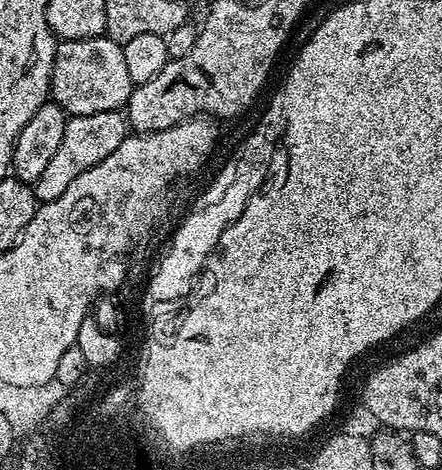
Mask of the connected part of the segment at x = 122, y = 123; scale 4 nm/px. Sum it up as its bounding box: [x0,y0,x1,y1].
[33,110,129,203]

